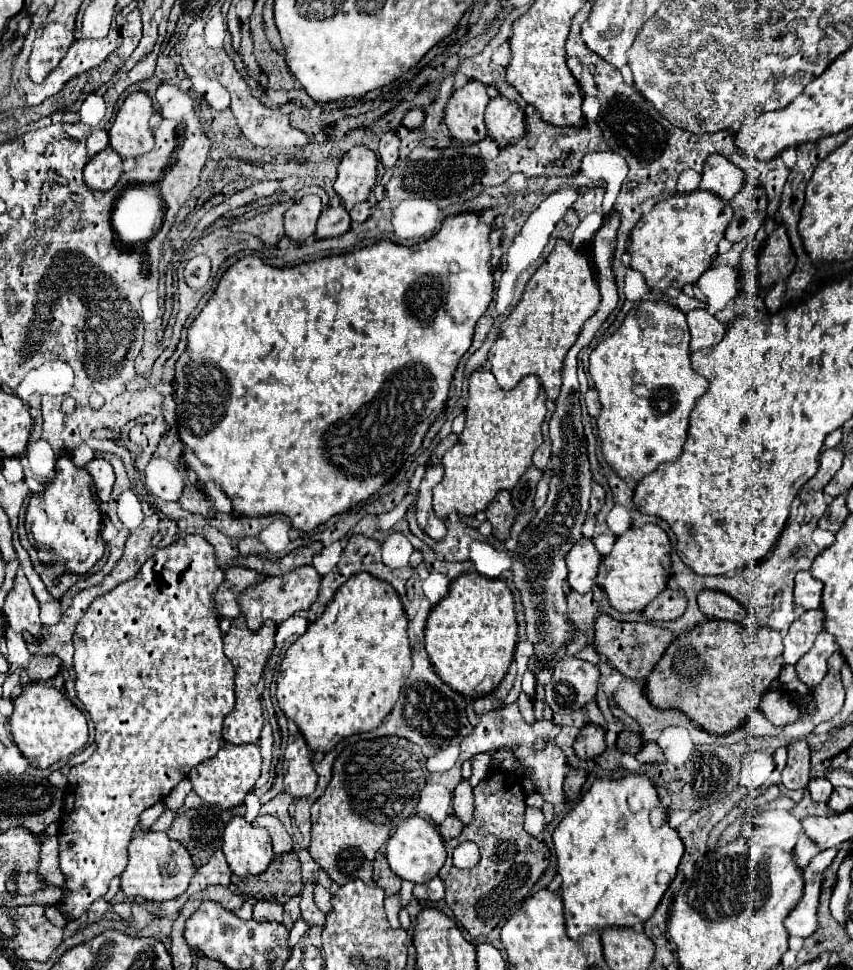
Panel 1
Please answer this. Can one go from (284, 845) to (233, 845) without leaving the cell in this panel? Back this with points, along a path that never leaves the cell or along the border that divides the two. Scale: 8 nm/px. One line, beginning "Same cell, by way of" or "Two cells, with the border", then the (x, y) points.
Two cells, with the border (252, 822), (252, 825), (268, 830), (275, 854)

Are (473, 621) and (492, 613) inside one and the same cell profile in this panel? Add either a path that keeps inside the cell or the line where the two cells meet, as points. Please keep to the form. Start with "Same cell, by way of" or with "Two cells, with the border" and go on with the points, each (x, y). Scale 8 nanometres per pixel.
Same cell, by way of (482, 616)

